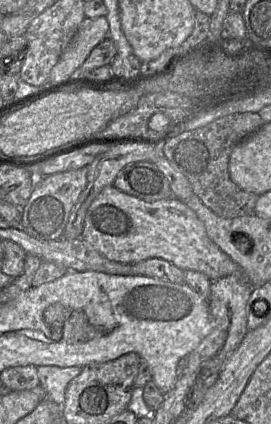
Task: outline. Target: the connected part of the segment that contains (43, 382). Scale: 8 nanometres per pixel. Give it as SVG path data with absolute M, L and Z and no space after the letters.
M38 366L37 373L40 379L40 386L46 392L46 398L63 406L67 385L81 373L82 368L80 366Z

